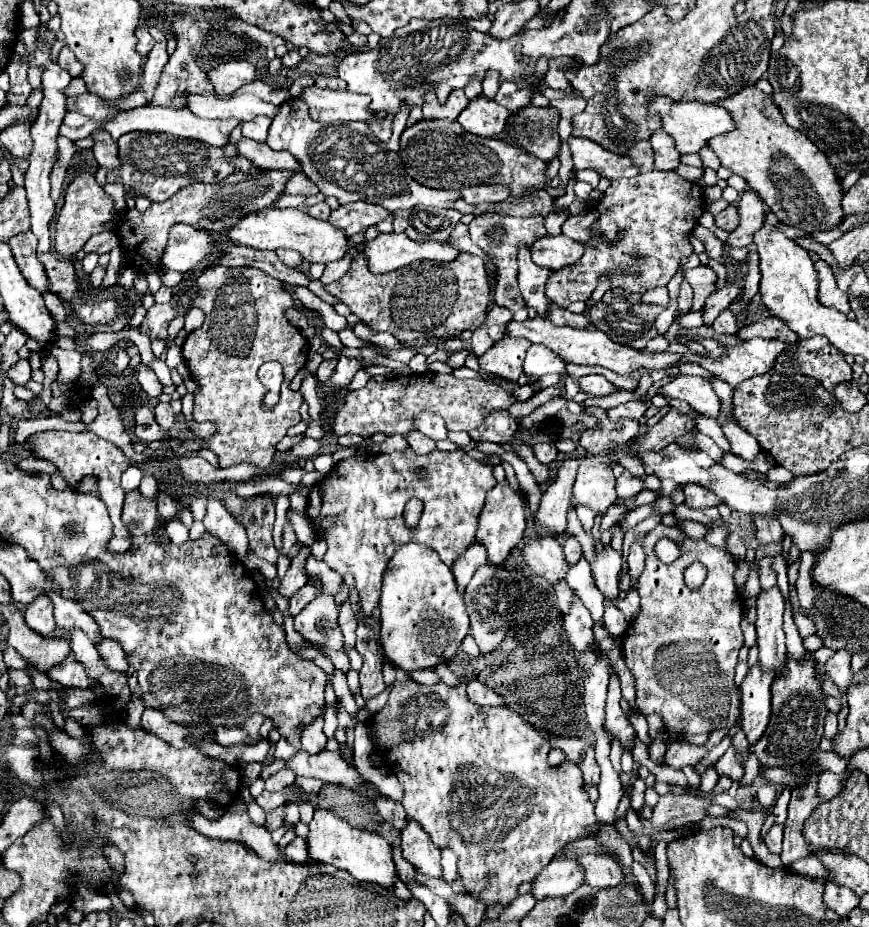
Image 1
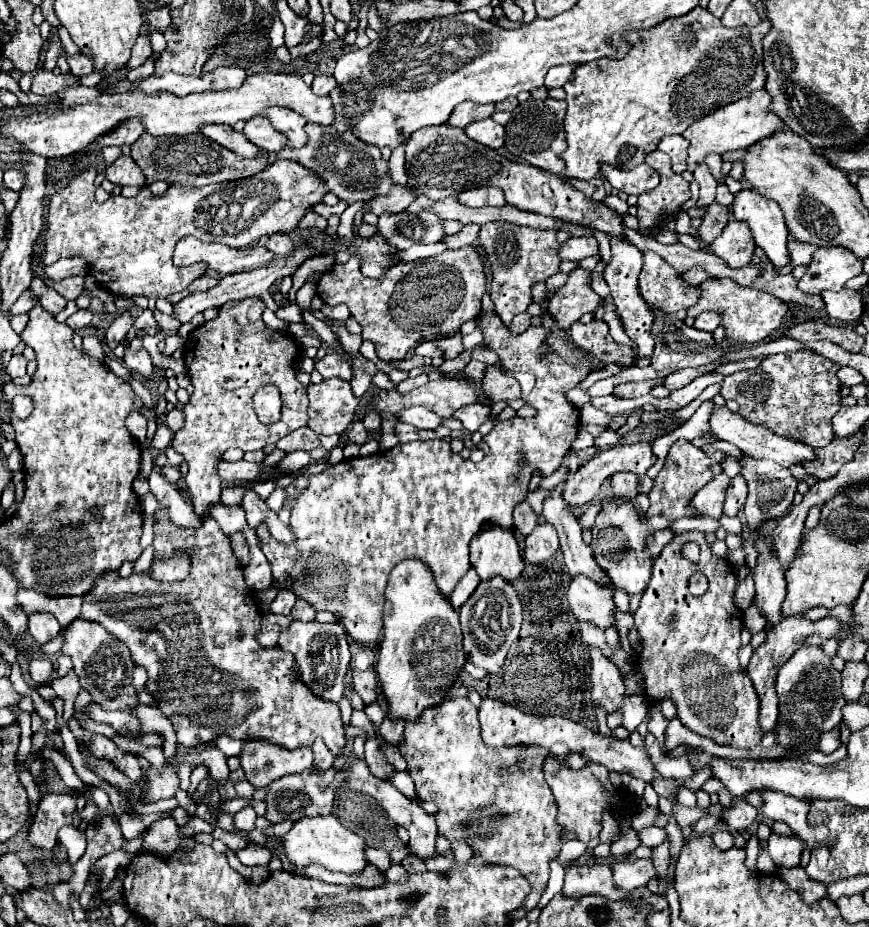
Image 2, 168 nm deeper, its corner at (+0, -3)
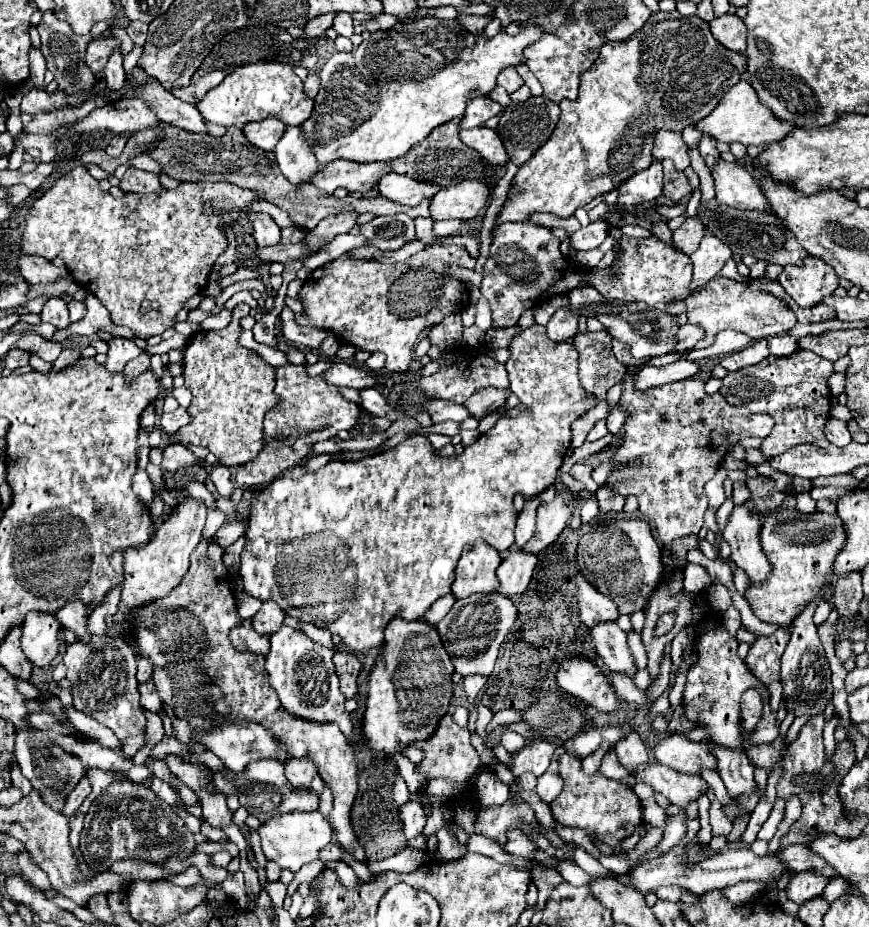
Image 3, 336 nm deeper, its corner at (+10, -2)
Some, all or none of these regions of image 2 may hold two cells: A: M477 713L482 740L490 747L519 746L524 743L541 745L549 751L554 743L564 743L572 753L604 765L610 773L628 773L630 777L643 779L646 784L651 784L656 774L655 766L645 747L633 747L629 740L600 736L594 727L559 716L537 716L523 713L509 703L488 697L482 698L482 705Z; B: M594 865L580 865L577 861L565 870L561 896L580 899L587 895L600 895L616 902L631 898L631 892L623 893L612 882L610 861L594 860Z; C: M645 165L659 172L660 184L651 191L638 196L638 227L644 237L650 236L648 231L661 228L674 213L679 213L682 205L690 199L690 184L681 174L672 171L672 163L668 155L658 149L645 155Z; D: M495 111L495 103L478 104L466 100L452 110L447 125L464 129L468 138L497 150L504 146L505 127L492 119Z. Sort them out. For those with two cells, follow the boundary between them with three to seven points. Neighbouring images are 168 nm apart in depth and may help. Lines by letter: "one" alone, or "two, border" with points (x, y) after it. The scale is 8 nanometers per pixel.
A: one
B: one
C: one
D: two, border (490, 116), (472, 121), (463, 128)

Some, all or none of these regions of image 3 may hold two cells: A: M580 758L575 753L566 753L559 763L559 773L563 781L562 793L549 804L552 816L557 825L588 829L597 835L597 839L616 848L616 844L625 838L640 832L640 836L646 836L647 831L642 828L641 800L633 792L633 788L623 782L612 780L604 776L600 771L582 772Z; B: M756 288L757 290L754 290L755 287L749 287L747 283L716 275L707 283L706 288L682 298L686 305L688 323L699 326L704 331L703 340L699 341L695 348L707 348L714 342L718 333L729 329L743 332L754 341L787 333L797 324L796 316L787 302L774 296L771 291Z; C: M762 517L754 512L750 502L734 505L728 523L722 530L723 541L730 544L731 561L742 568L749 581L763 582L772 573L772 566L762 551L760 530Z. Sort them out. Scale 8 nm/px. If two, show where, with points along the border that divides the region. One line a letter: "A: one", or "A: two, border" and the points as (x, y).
A: one
B: one
C: one

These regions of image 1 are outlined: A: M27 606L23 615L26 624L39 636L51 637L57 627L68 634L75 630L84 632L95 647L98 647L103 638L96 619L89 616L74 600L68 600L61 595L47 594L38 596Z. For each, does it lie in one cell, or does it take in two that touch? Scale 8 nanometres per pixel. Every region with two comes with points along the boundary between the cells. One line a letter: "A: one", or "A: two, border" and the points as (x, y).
A: two, border (49, 594), (48, 597), (53, 605), (52, 614), (56, 626)

